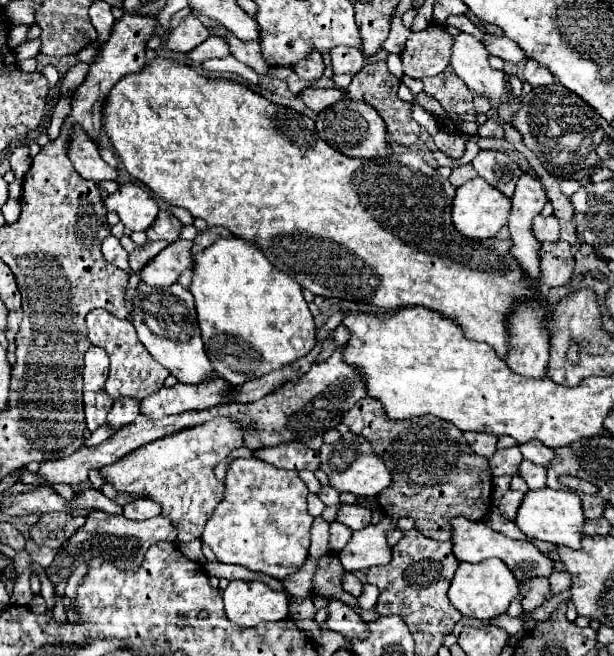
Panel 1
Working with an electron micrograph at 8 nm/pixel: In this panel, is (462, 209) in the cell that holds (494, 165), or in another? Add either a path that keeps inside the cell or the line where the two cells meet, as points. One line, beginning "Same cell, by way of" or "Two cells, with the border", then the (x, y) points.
Two cells, with the border (478, 177), (485, 178), (489, 184), (492, 184), (497, 190), (500, 190), (511, 199)

